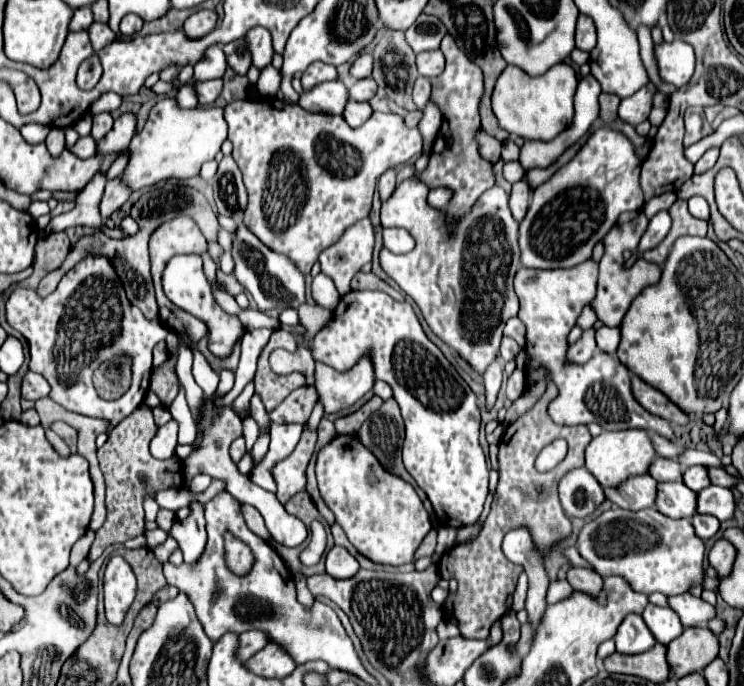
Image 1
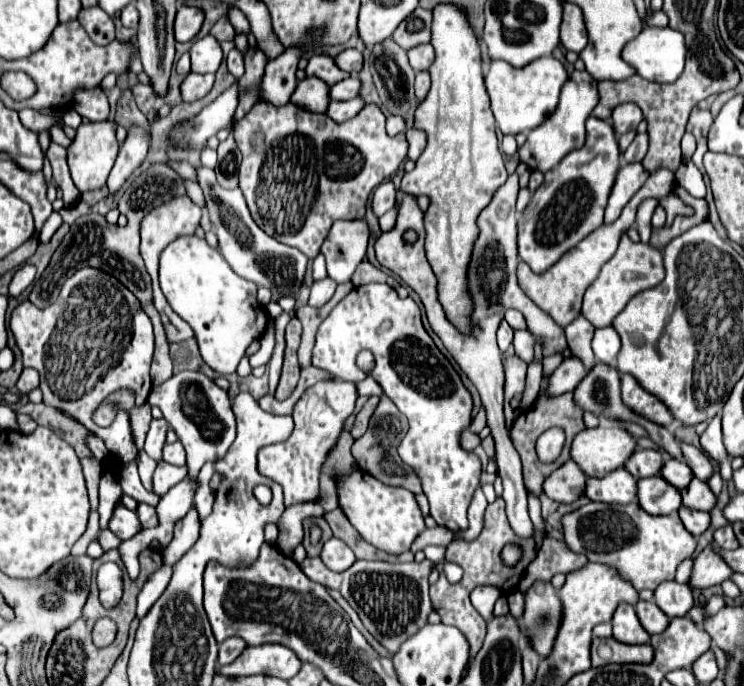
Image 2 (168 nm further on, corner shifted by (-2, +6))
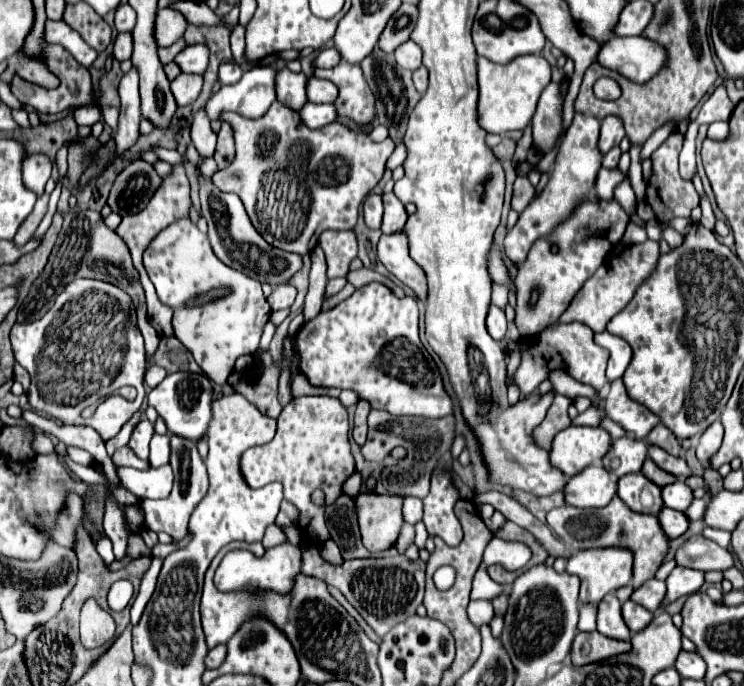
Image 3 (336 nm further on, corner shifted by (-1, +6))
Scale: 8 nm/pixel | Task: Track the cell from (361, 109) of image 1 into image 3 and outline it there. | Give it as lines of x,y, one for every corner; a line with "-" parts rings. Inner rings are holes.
306,103
300,111
300,121
308,129
320,129
332,121
336,121
336,111
334,105
316,105
316,103

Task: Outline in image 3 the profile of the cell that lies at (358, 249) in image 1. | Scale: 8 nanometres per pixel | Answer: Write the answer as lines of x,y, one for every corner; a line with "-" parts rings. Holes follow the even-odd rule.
324,231
318,239
318,245
326,253
328,263
328,279
346,277
350,261
358,253
356,237
352,231

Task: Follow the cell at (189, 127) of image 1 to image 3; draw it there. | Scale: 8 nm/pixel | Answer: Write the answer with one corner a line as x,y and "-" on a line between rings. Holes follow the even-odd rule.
256,67
246,71
238,83
222,85
222,89
206,103
208,117
218,119
222,111
236,111
250,119
262,117
276,99
274,77
274,69

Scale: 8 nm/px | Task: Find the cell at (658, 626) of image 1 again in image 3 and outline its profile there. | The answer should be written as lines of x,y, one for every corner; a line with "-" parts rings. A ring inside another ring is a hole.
626,601
622,605
622,615
624,615
624,623
628,625
628,629
632,633
638,633
640,629
644,629
646,623
650,623
652,617
654,617
654,613
650,613
648,609
644,609
644,607
640,607
638,603
632,603
632,601

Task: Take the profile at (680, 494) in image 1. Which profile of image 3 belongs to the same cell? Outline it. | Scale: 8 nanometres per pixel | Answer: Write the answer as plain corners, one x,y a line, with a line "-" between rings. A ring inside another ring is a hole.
632,473
632,475
620,477
616,495
636,513
656,515
664,505
660,487
650,483
650,479
646,479
642,473

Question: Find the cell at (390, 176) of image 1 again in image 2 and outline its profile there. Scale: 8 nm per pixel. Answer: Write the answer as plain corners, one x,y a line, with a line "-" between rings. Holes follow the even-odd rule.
383,181
375,193
373,193
373,213
377,217
381,217
383,213
387,213
393,205
395,205
395,185
391,181

